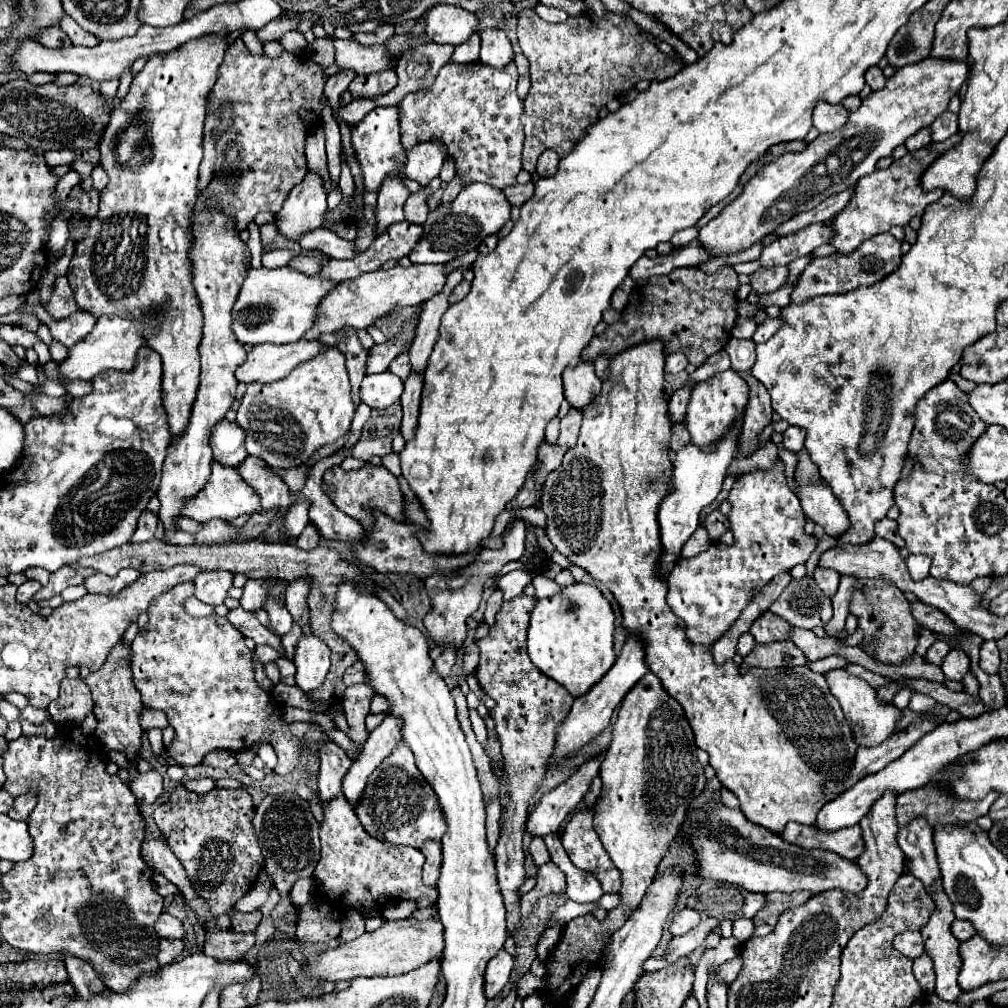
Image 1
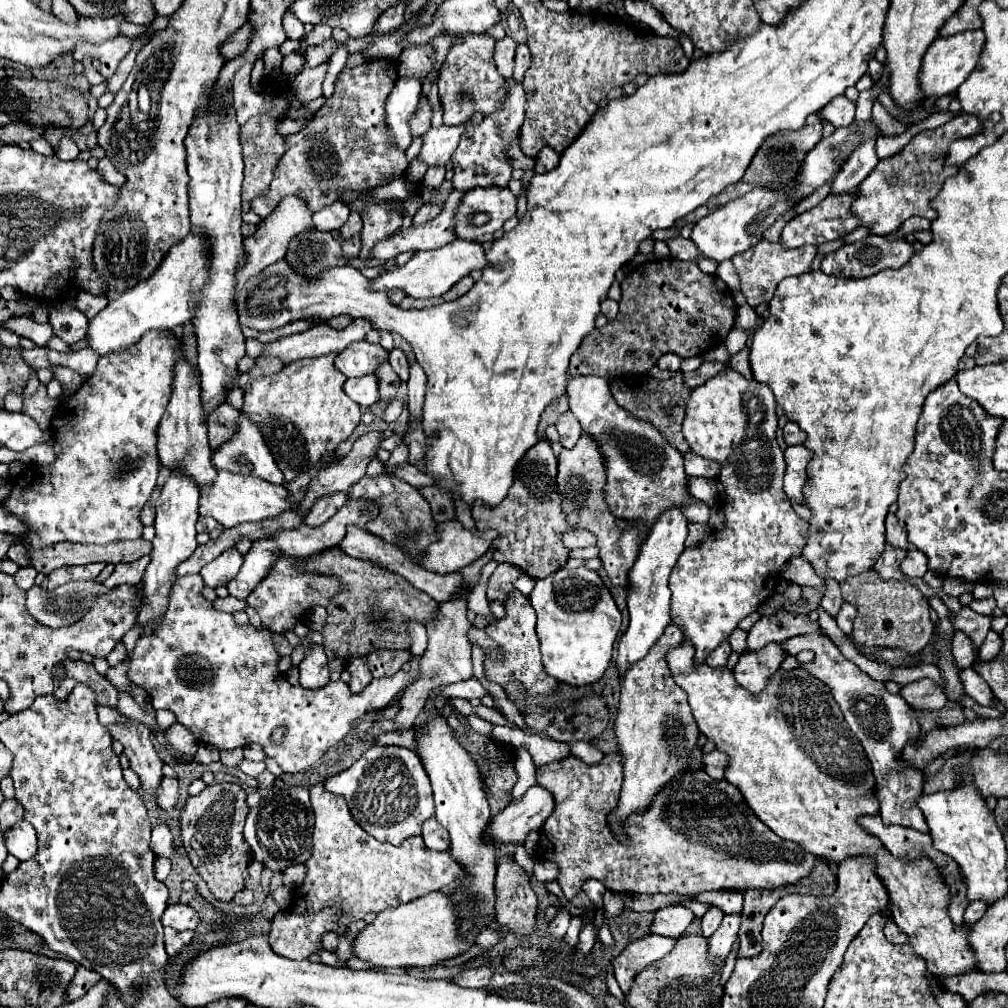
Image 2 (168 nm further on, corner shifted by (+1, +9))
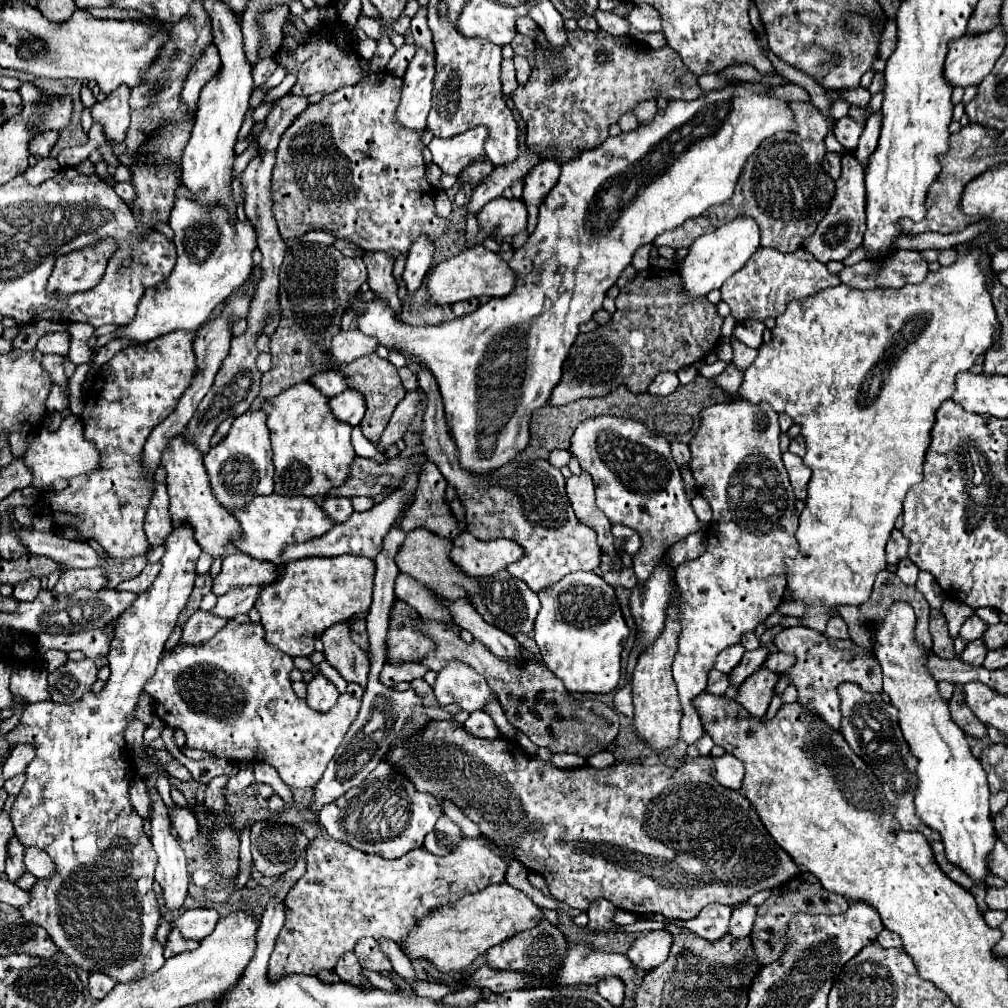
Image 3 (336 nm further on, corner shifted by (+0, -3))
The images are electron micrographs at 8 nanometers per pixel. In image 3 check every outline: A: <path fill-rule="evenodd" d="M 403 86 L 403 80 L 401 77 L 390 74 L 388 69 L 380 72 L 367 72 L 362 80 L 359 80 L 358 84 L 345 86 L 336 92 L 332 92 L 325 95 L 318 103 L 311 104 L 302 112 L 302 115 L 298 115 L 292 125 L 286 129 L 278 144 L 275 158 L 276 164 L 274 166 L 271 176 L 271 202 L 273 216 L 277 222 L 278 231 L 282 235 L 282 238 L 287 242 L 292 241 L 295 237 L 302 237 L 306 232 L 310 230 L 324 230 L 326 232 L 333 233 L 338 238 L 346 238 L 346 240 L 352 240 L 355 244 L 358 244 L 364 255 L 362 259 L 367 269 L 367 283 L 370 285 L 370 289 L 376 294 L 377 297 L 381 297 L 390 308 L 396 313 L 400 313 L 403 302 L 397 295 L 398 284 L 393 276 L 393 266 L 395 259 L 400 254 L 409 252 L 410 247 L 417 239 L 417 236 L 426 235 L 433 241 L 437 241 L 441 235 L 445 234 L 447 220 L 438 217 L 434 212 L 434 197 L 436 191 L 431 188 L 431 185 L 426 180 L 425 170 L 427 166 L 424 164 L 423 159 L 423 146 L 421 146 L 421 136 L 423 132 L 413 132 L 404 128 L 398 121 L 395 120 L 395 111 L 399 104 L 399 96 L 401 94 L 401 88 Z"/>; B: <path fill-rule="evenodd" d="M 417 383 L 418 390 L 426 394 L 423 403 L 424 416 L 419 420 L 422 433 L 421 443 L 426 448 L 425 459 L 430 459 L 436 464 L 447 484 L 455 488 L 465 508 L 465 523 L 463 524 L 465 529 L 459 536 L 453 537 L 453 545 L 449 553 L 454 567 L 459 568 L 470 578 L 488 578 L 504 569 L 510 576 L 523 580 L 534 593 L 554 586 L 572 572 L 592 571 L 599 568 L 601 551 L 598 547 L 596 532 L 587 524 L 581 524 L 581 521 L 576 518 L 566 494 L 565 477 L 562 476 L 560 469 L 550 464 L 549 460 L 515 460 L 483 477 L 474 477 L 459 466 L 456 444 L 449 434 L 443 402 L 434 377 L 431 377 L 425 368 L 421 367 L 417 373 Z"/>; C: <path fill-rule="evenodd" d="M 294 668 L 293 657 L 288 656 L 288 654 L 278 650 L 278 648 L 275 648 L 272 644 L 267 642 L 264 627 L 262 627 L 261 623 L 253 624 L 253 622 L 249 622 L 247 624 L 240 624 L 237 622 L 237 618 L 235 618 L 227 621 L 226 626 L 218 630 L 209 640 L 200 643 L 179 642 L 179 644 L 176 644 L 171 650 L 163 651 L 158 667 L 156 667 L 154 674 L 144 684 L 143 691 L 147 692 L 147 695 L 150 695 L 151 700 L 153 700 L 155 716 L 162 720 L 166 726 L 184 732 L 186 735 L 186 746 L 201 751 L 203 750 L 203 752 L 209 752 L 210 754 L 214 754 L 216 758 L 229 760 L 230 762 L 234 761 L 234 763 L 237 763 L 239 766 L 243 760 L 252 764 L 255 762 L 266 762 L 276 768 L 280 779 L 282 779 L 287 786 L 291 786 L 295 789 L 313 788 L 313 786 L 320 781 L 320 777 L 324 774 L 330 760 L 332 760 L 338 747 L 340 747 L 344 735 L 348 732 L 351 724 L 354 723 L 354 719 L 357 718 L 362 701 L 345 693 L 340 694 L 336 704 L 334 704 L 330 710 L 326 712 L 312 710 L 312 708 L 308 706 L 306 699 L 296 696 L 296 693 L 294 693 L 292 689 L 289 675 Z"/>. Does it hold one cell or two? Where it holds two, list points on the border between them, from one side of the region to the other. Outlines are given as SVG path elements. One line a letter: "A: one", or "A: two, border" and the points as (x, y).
A: two, border (364, 252), (382, 250), (394, 259)
B: two, border (465, 529), (478, 539), (511, 539), (522, 549), (523, 554), (518, 559), (502, 568)
C: one

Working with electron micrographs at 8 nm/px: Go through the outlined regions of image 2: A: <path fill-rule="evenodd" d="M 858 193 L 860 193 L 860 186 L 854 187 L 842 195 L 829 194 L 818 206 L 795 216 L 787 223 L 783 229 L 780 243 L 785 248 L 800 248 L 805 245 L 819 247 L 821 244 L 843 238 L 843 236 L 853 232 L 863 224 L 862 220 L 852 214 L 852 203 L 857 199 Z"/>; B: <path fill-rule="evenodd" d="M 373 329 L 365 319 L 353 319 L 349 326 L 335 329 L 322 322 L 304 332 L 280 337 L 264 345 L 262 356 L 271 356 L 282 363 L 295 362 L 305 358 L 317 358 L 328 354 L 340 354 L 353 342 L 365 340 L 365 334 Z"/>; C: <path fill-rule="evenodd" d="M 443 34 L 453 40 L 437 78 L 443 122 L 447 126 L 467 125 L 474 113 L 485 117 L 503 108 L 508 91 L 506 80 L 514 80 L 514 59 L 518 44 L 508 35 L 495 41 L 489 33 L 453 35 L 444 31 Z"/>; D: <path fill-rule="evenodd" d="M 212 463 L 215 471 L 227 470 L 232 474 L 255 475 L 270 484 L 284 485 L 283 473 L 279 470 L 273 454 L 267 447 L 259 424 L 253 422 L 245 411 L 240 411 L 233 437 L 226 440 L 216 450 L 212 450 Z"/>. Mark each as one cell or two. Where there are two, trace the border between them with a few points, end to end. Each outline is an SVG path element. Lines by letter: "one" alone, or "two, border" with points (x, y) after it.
A: one
B: one
C: two, border (496, 41), (493, 48), (494, 64), (496, 69), (506, 79)
D: one

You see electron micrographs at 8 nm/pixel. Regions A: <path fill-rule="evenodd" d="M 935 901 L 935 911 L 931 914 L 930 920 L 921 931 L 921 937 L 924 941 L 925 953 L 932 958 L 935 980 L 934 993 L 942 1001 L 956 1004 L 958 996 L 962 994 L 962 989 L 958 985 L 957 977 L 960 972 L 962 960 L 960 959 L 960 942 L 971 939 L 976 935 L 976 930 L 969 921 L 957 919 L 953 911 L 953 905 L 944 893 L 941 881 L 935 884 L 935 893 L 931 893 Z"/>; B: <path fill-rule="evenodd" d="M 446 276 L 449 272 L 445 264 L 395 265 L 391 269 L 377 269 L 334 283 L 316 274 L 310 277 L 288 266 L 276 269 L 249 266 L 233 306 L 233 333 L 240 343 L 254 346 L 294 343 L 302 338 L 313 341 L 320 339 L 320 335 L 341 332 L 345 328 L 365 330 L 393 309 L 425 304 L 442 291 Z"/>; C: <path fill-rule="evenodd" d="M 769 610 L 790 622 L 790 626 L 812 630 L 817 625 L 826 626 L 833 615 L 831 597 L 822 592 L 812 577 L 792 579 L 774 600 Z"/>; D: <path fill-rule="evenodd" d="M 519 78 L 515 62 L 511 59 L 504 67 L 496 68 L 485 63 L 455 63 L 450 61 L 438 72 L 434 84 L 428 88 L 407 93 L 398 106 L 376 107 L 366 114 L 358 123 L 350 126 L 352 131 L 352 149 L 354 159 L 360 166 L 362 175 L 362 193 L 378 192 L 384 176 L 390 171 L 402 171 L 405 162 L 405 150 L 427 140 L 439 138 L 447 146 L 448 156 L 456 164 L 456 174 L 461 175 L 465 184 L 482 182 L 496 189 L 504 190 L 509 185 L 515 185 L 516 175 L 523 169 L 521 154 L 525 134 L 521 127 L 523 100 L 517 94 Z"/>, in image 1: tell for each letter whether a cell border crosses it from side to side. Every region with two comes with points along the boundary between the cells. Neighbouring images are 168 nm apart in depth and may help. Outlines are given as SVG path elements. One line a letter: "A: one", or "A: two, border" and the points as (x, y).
A: two, border (956, 917), (950, 924), (950, 932), (960, 941)
B: two, border (337, 283), (317, 304), (316, 316), (311, 326), (302, 335), (303, 337)
C: one
D: two, border (397, 106), (400, 143), (404, 150)

